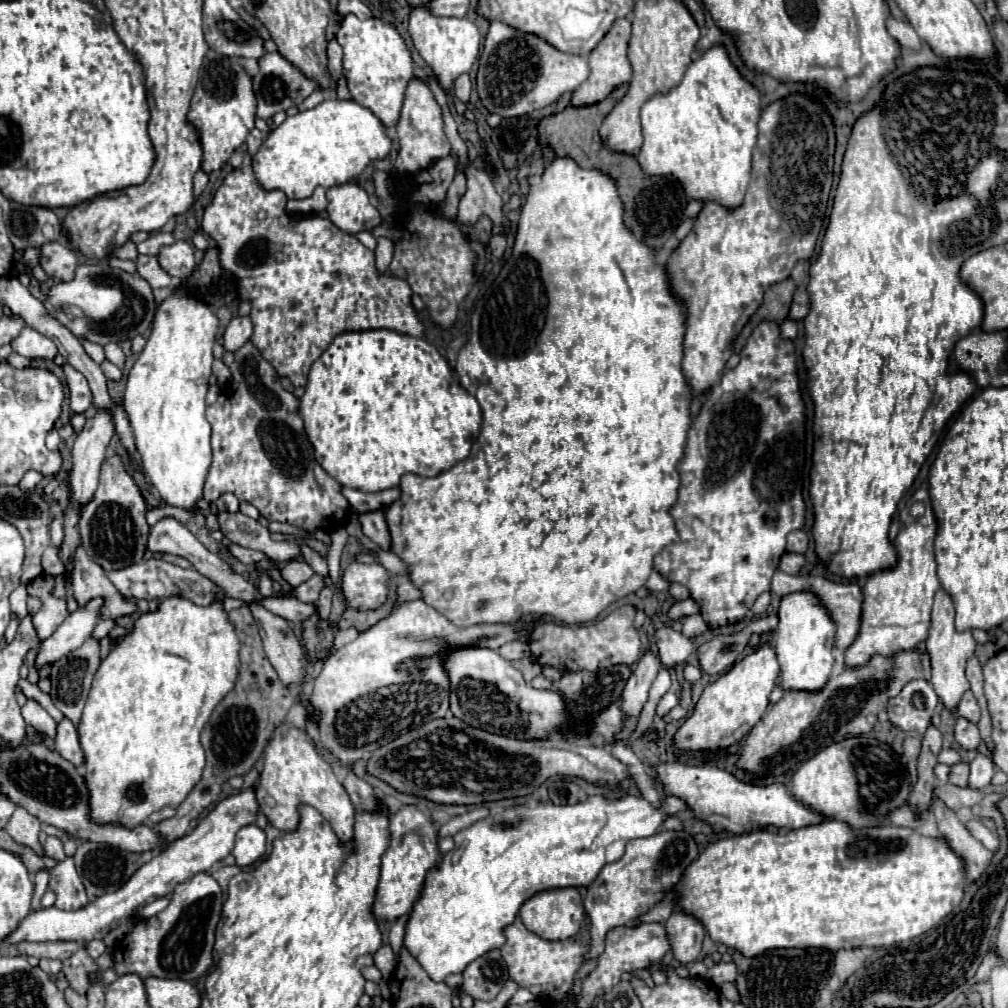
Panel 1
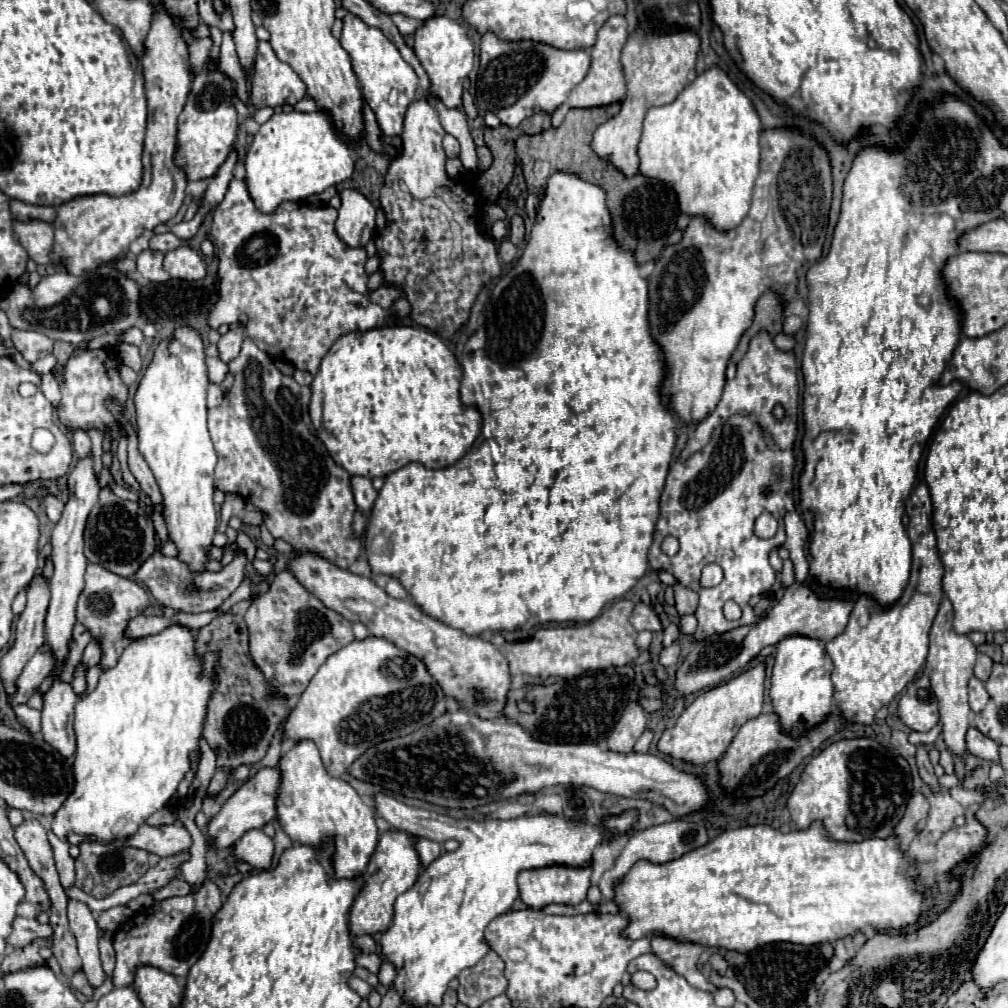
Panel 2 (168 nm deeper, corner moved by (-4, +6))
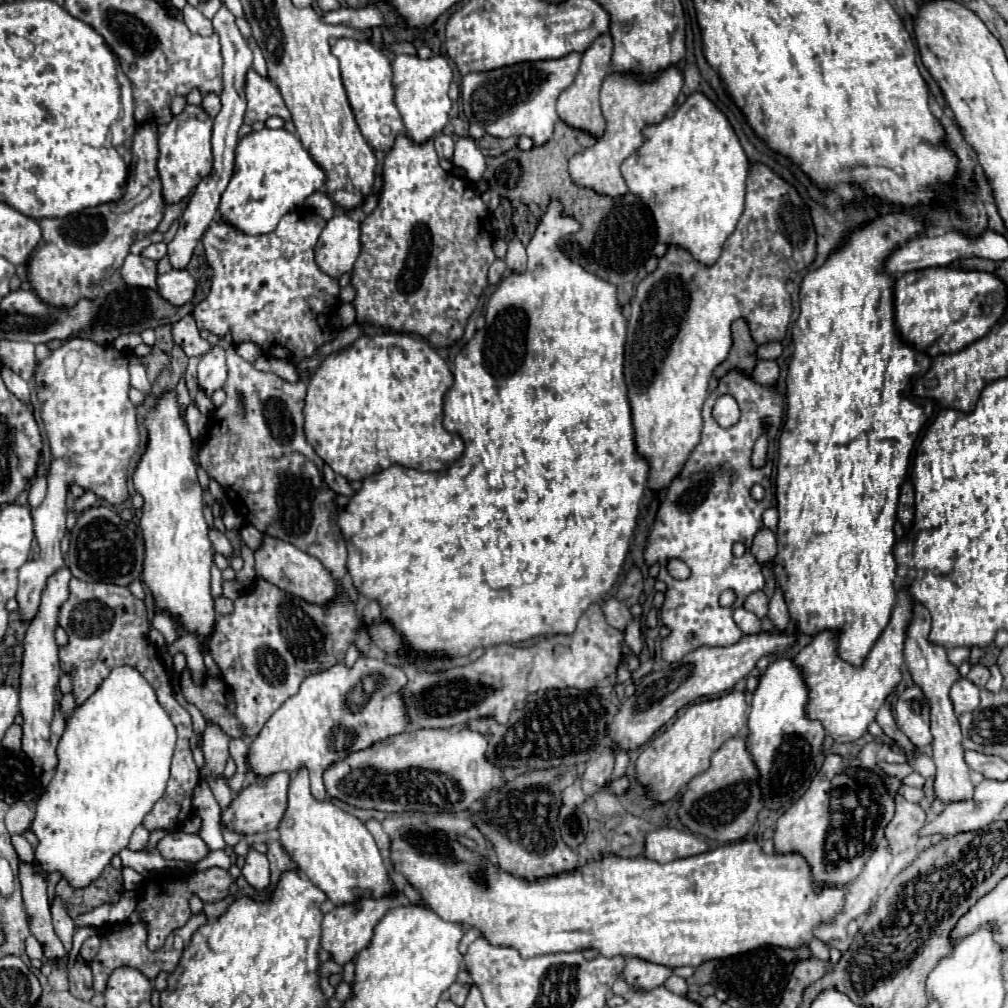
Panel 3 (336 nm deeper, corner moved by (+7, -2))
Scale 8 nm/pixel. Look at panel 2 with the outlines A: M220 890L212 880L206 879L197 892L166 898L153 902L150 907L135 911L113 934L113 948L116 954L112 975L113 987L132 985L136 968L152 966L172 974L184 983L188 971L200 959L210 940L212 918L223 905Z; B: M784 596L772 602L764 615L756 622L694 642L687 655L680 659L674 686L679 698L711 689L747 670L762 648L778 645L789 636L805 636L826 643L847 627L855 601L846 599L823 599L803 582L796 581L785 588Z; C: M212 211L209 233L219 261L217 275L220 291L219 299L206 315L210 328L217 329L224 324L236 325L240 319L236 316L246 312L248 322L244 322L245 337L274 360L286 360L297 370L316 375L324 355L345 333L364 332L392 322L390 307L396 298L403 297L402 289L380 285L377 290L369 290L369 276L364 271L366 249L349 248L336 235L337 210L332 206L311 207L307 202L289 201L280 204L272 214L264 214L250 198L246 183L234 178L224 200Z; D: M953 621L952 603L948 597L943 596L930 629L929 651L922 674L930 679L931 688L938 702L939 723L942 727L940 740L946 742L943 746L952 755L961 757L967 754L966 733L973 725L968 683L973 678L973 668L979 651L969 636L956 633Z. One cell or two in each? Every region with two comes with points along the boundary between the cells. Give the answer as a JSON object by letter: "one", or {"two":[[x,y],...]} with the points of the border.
{"A":"one","B":"one","C":"one","D":"one"}

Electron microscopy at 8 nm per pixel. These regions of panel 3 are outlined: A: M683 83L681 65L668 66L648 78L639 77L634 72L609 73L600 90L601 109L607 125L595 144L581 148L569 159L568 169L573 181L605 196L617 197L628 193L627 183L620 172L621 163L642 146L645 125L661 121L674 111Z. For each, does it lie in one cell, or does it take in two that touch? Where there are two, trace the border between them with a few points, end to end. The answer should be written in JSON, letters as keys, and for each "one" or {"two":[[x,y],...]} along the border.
{"A":"one"}

